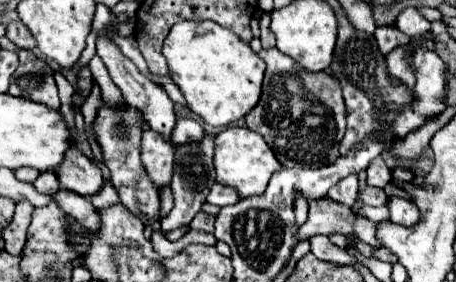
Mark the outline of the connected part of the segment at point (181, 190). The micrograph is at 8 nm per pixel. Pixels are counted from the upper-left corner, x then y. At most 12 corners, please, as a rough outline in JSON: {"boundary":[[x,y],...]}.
{"boundary":[[215,135],[175,151],[175,207],[163,233],[191,223],[215,183]]}

